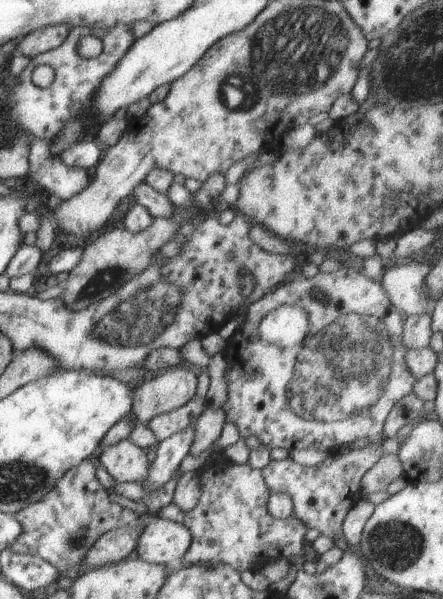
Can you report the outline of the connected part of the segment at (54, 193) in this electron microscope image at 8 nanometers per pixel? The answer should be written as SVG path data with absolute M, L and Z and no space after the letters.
M29 135L29 143L28 178L38 184L41 193L47 193L52 202L69 199L89 185L86 171L68 168L53 155L48 142Z

